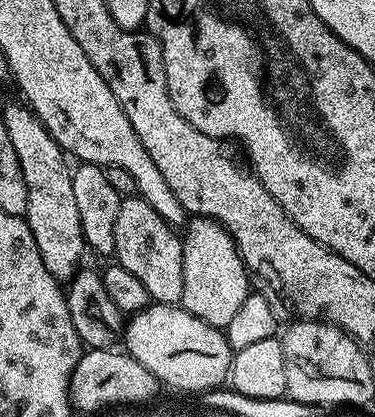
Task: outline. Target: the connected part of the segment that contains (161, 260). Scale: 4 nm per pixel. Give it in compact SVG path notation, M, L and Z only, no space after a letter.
M129 196L115 216L116 265L127 268L147 288L153 302L180 303L183 296L183 248L182 239L174 227L169 226L140 196Z

